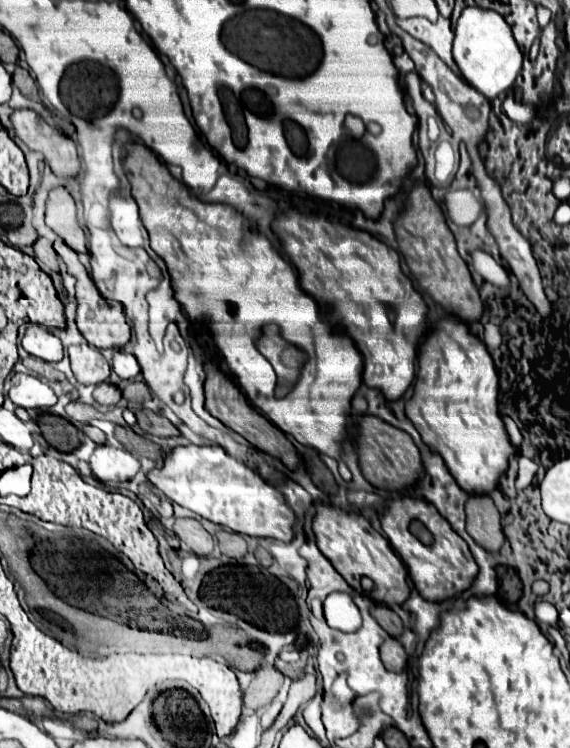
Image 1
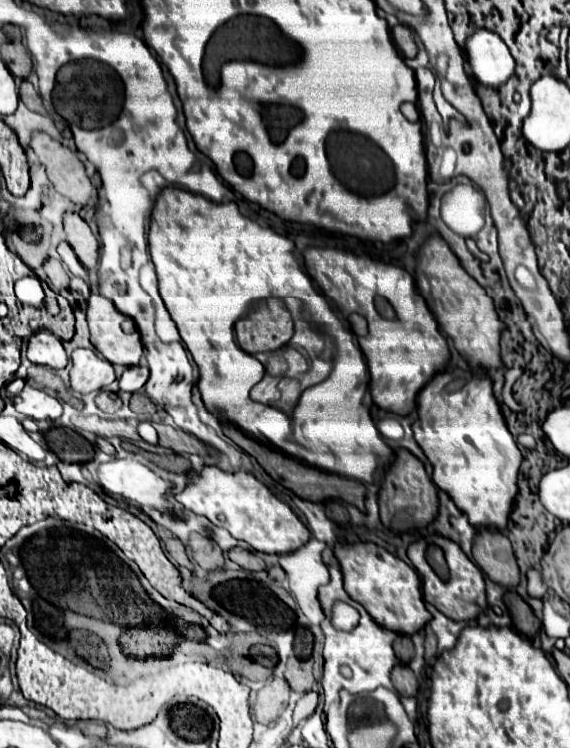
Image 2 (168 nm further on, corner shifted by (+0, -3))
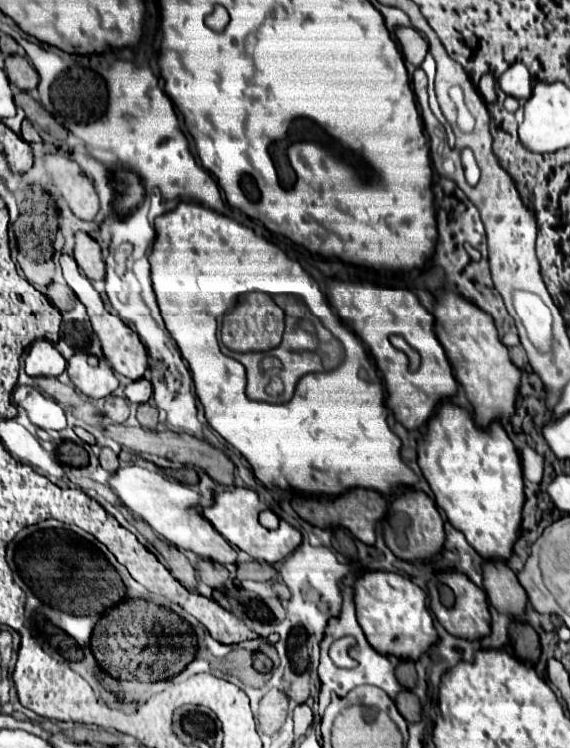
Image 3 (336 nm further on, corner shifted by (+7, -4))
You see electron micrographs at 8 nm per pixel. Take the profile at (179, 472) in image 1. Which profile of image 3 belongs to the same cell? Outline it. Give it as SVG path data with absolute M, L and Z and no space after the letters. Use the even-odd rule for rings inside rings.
M232 487L224 493L216 495L216 503L210 509L204 509L204 517L212 523L212 527L218 529L218 533L230 543L236 545L238 549L246 551L252 559L256 561L264 561L264 563L278 563L284 557L288 557L302 541L302 535L298 529L294 529L292 525L288 525L286 521L280 521L280 527L276 531L268 531L258 523L258 515L260 511L266 509L266 503L260 501L258 493L252 489L244 489L244 487Z

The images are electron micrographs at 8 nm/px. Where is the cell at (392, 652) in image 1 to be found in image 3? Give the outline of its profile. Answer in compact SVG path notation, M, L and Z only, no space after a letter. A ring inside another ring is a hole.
M400 691L396 697L396 707L400 711L400 715L408 721L408 723L416 723L422 719L422 707L418 697L412 691Z

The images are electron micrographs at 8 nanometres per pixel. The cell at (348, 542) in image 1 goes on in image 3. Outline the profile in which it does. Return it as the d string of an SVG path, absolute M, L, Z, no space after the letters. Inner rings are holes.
M382 571L362 573L354 585L354 601L360 627L378 653L418 661L432 645L438 645L438 633L426 605L426 593L408 577Z

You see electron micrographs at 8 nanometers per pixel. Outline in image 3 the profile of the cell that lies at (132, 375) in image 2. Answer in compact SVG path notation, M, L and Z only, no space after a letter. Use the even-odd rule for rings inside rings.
M146 379L132 381L124 391L126 391L128 401L130 401L130 403L136 403L136 405L148 403L148 401L152 399L152 383L146 381Z

